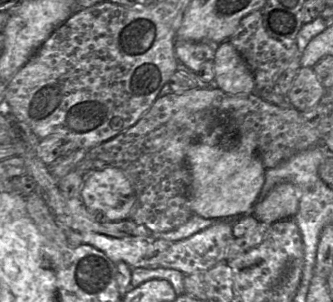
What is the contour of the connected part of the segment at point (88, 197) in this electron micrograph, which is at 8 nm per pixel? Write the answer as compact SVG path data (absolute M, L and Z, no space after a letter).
M103 167L85 176L80 200L95 215L120 221L130 217L136 195L129 178L121 169Z

